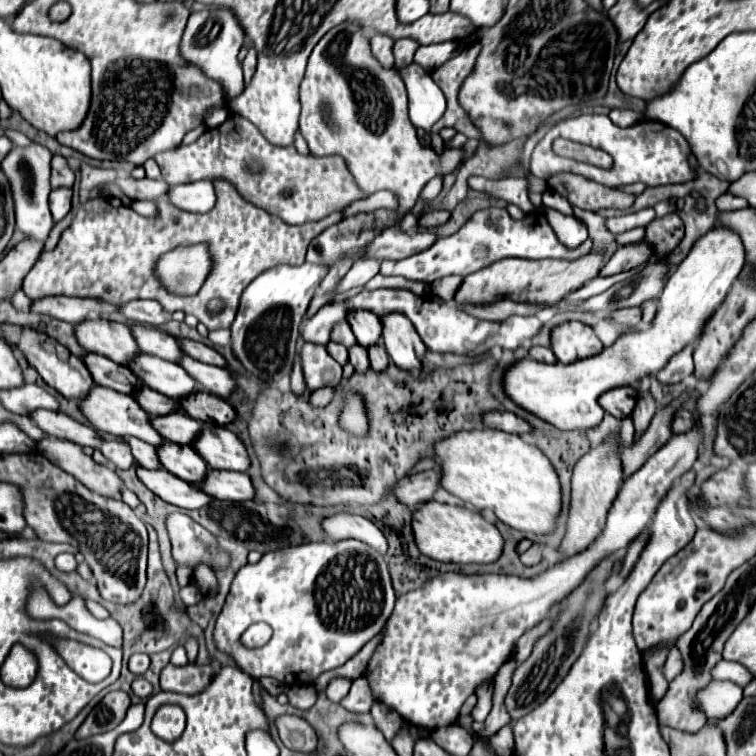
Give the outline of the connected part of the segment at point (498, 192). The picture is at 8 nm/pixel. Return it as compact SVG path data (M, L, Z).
M472 176L468 179L468 185L474 190L484 190L484 192L494 192L496 198L502 198L510 204L516 204L518 208L522 208L524 214L532 212L534 206L528 198L528 178L526 176L510 176L506 180L490 180L481 176Z

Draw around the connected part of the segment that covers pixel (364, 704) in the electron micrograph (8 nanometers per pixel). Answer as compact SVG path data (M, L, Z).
M356 678L356 680L352 682L352 688L350 688L348 696L346 696L340 704L342 704L346 710L350 710L350 712L362 714L362 712L370 712L372 702L374 702L374 698L372 698L372 694L370 694L370 686L368 686L366 678Z

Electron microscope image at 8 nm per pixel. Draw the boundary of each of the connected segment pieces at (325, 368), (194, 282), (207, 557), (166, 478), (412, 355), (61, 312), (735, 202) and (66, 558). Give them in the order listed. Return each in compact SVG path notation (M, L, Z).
M306 342L302 346L302 368L304 380L310 390L318 390L324 386L338 386L338 394L342 394L342 366L330 356L326 344Z
M180 246L162 258L162 262L158 262L158 268L158 278L162 278L162 282L174 290L174 294L196 294L202 288L206 274L210 272L210 256L206 254L206 246Z
M174 512L166 518L166 528L172 542L172 556L178 564L192 568L198 562L208 562L214 570L228 564L228 554L216 548L216 538L190 516Z
M138 468L138 478L164 502L186 508L186 510L202 510L212 504L212 496L202 492L198 486L190 486L180 478L174 478L168 470L144 470Z
M396 314L394 318L382 318L382 342L392 358L392 362L402 370L422 370L422 358L426 356L426 346L418 338L414 326L408 318Z
M70 296L42 298L42 300L34 300L32 312L46 314L46 316L70 322L70 324L78 324L88 318L102 318L102 300L70 298Z
M726 192L726 194L722 194L722 196L716 200L716 206L718 206L718 210L720 210L720 212L724 212L724 210L748 208L750 204L748 204L748 200L746 200L746 198L740 198L740 196L734 196L734 194Z
M68 552L58 554L58 556L56 556L56 568L58 568L58 570L74 570L74 568L76 568L76 558L74 558L74 554L68 554Z

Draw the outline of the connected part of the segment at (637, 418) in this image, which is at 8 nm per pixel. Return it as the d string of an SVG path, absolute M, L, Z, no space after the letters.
M640 390L640 396L638 396L638 406L634 408L634 414L632 414L632 420L634 420L634 428L636 428L636 438L640 438L650 426L652 418L654 418L654 412L656 412L656 404L650 396L650 392L644 392Z

